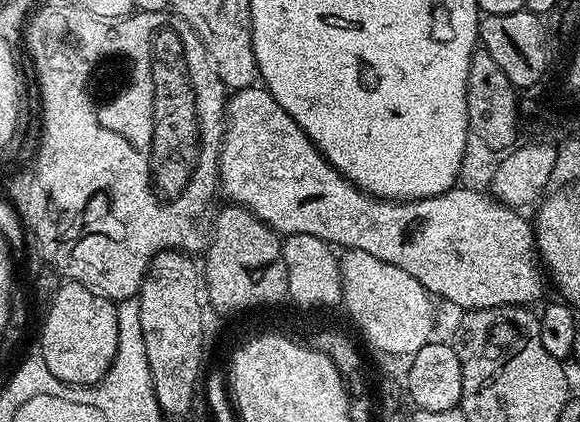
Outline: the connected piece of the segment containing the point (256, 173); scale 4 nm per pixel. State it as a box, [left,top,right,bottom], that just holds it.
[218,86,543,311]

